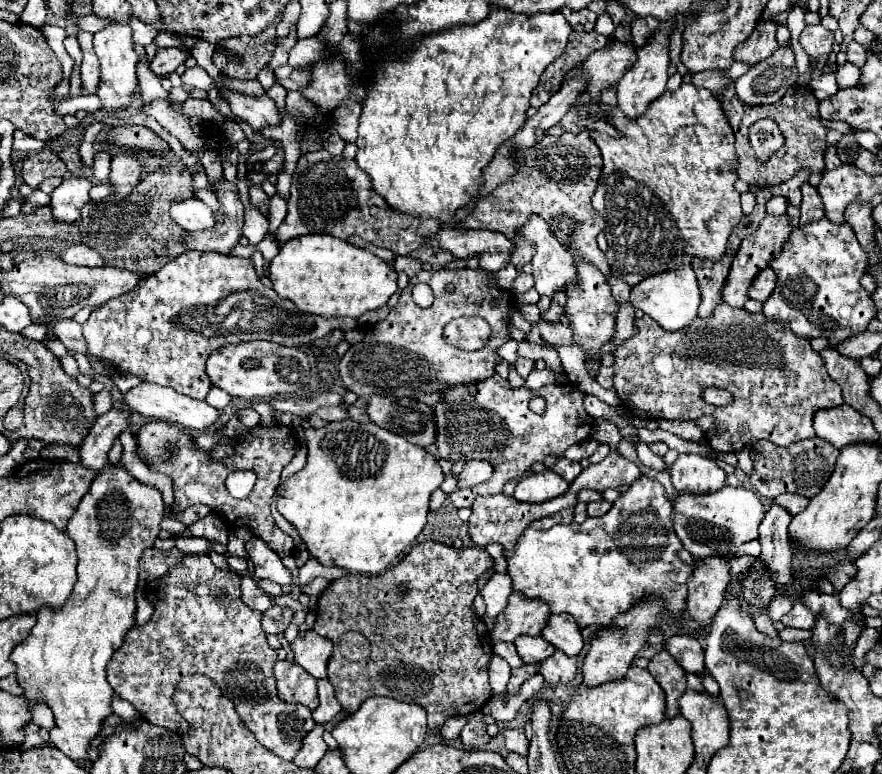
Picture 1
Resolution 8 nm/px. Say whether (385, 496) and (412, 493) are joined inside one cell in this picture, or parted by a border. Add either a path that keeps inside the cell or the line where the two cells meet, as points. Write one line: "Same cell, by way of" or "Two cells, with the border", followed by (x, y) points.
Same cell, by way of (399, 489)

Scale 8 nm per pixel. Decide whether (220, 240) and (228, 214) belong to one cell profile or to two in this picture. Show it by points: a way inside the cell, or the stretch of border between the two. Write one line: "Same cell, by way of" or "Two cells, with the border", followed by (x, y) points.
Same cell, by way of (229, 239)

